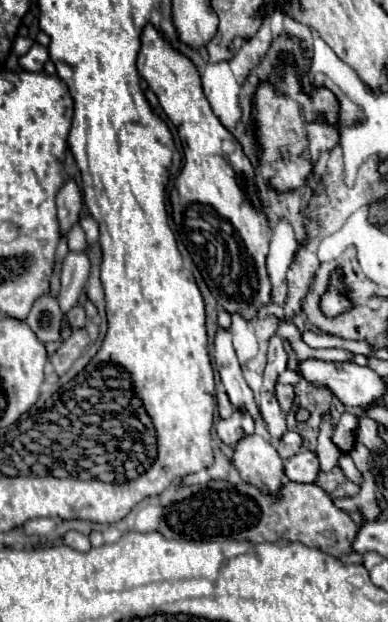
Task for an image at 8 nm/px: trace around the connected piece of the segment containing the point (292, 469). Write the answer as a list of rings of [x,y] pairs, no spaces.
[[[301,450],[285,460],[285,476],[293,482],[313,482],[319,472],[319,460],[313,452]]]

